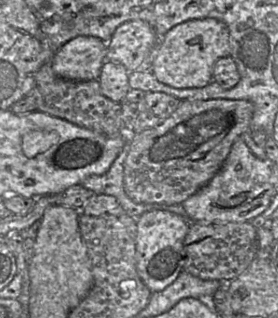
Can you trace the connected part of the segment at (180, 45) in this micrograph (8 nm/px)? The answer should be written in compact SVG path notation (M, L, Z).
M213 18L189 20L174 26L159 39L152 57L152 73L159 82L173 88L202 88L213 80L215 63L230 56L230 52L225 23Z

